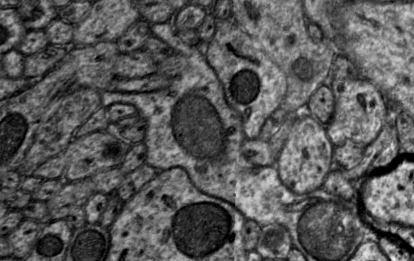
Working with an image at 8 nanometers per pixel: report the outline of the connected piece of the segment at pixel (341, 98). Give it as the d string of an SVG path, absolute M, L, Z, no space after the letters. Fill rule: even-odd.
M361 77L355 79L330 78L329 82L326 84L329 84L331 87L335 99L334 114L326 125L327 135L334 146L340 145L346 140L352 140L361 145L368 145L376 139L384 123L387 120L393 120L395 112L391 110L390 103L386 100L381 91L367 79Z

